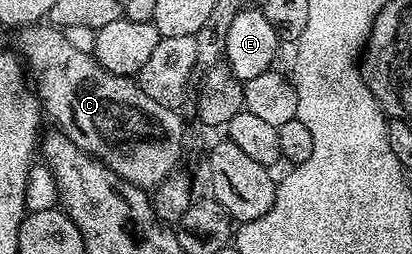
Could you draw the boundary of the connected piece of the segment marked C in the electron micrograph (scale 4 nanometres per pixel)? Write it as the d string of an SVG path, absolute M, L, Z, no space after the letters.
M49 22L30 24L18 31L16 51L23 57L23 63L35 85L37 99L46 117L54 120L56 127L65 136L94 160L100 160L106 168L119 174L136 188L152 190L163 182L172 172L178 171L181 151L185 148L185 124L181 121L181 112L159 106L143 94L140 83L128 76L116 76L105 72L88 51L80 52L65 36L60 27Z

